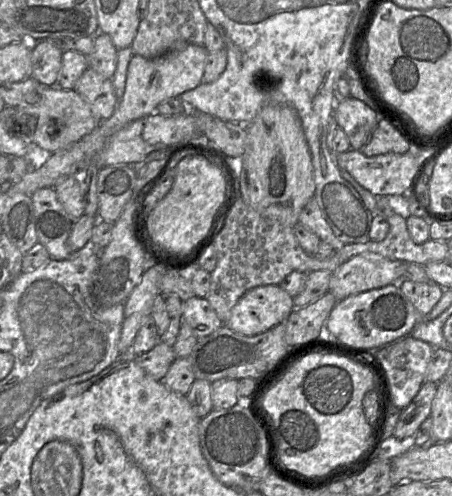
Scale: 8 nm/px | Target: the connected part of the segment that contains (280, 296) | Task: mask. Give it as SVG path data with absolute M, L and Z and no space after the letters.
M280 285L258 286L237 301L223 325L239 334L255 336L284 322L293 310L293 297Z

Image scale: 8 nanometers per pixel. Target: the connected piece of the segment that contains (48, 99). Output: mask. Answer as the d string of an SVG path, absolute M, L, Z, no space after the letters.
M44 86L39 103L17 107L37 117L33 142L50 153L79 141L82 137L92 132L100 120L93 114L88 103L75 89L65 90L59 86Z

